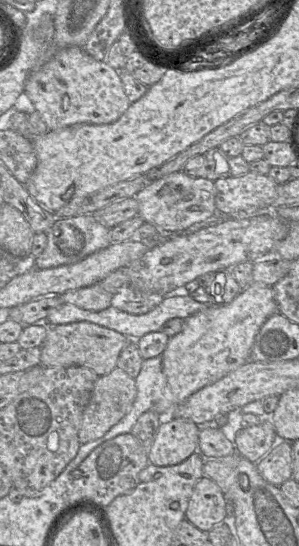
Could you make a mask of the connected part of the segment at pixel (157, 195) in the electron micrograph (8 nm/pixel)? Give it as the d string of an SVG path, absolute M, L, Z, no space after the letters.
M178 171L151 181L134 196L139 206L139 216L157 229L181 233L200 222L213 218L217 212L214 181L196 178Z

